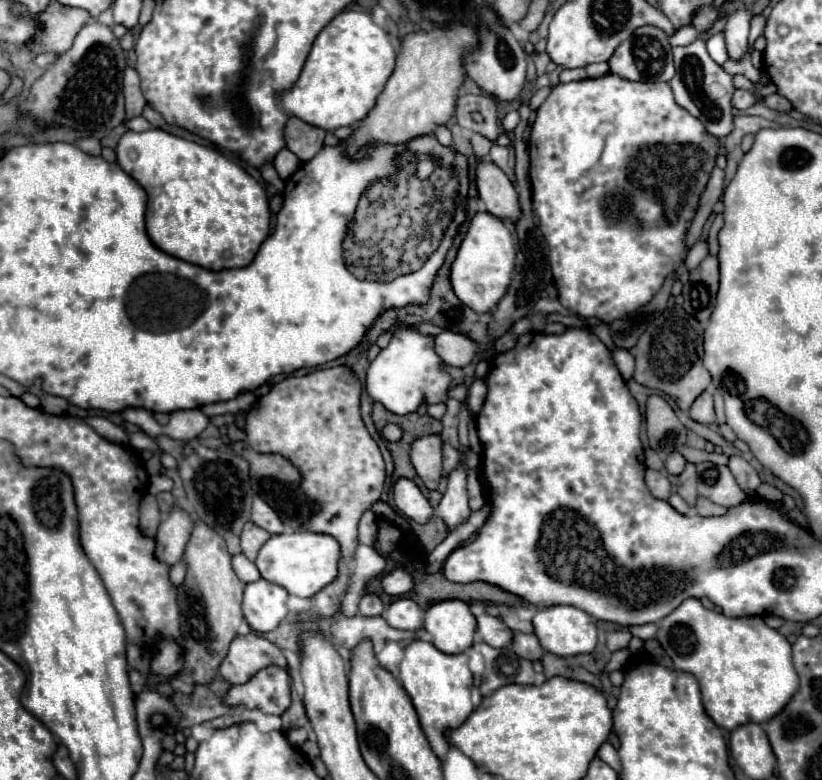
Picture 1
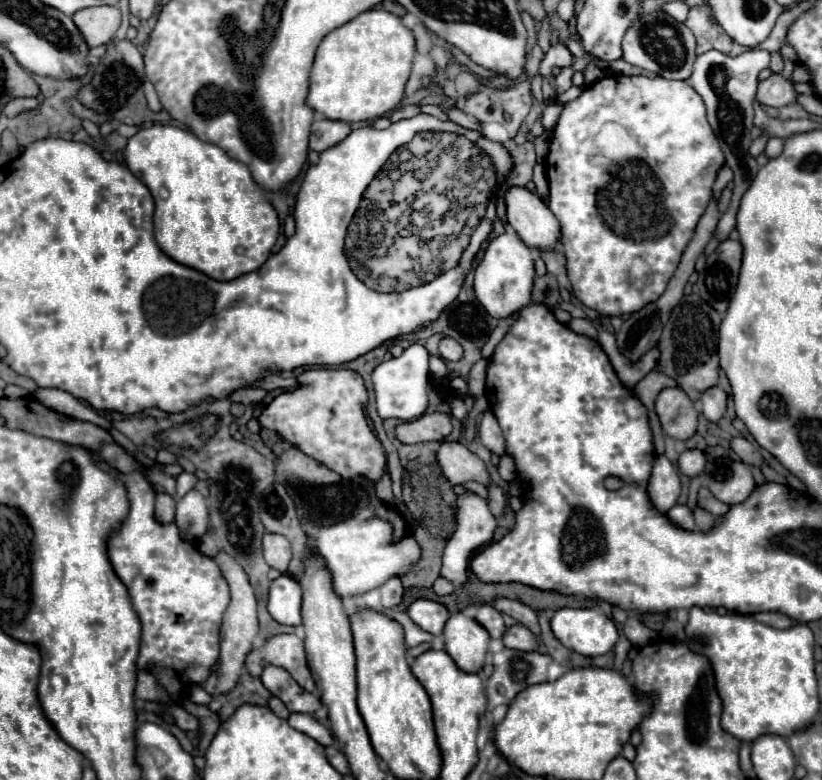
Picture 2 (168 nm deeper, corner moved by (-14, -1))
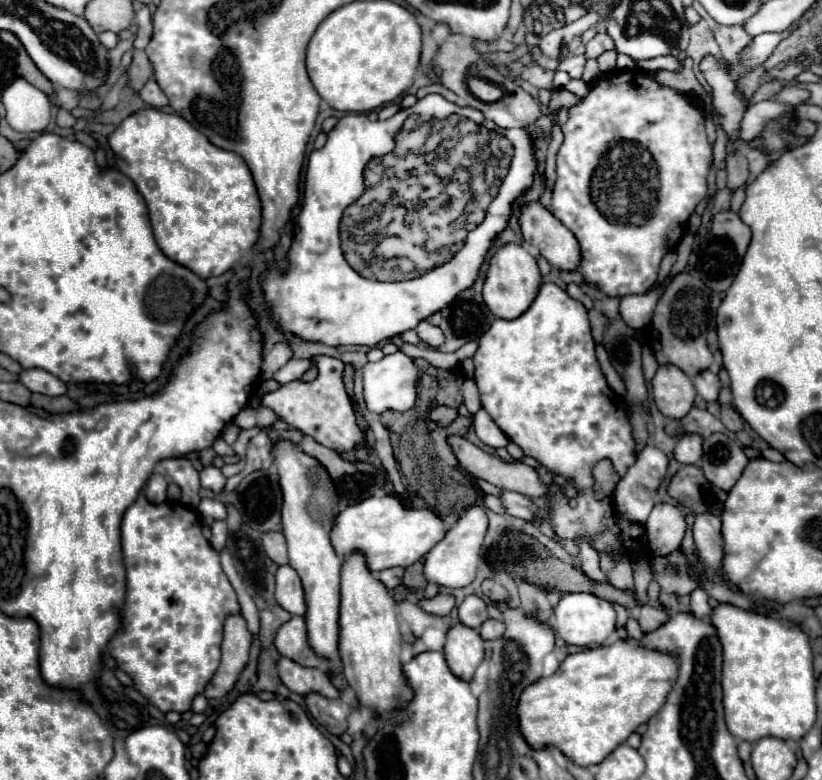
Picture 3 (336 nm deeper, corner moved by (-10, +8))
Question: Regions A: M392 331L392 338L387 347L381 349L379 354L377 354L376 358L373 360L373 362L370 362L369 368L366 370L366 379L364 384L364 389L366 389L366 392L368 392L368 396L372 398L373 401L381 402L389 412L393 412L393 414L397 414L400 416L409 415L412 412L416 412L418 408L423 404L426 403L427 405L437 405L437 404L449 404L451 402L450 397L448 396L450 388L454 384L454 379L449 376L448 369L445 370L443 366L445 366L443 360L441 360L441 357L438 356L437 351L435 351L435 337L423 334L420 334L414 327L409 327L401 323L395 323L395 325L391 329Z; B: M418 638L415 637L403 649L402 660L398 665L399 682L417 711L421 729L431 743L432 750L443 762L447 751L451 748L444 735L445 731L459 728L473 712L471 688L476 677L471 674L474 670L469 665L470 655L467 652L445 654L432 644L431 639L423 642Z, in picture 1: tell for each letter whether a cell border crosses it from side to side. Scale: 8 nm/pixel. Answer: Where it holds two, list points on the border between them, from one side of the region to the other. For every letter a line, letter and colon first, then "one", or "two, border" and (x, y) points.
A: one
B: one

